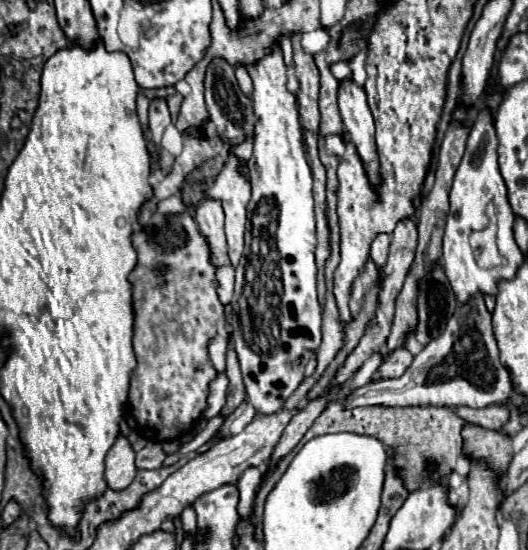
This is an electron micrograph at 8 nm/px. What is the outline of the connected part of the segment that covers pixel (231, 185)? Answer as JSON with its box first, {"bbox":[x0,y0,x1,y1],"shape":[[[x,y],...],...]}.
{"bbox":[208,152,250,268],"shape":[[[230,152],[226,164],[222,166],[216,182],[208,189],[208,196],[220,198],[226,214],[226,242],[228,255],[236,268],[244,250],[244,234],[246,231],[247,205],[250,200],[250,180],[240,172],[244,162]]]}

